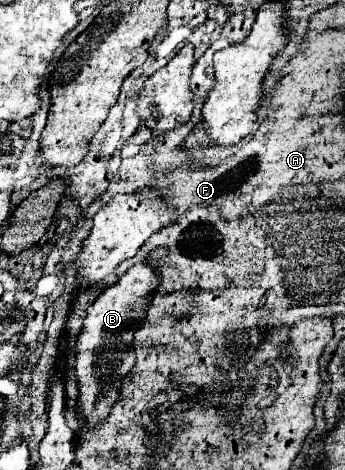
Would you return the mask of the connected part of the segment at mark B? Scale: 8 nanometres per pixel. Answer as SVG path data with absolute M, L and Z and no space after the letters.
M150 263L136 265L120 277L118 283L110 285L90 307L84 319L84 327L78 335L76 343L76 379L80 391L80 407L82 413L92 421L98 423L110 413L114 405L122 377L134 365L134 351L132 351L132 333L138 323L146 317L146 307L160 283L156 269Z

